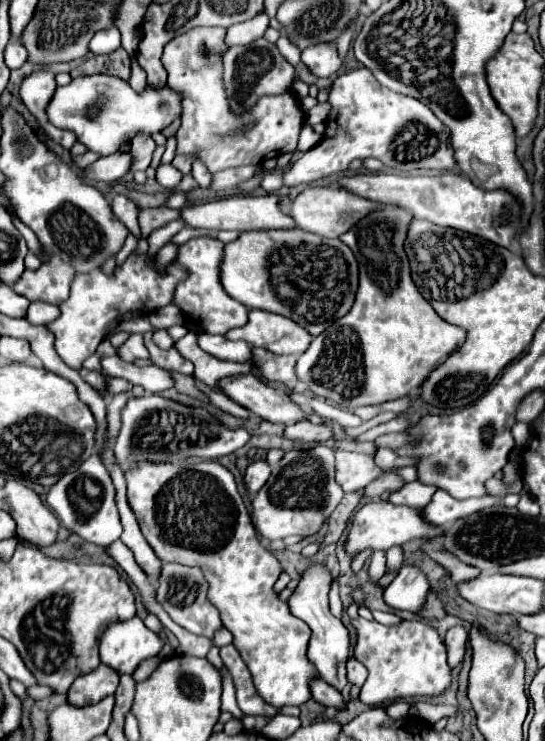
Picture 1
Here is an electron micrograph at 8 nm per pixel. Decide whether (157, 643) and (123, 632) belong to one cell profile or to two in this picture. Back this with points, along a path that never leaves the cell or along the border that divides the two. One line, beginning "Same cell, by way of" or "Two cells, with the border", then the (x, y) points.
Same cell, by way of (144, 633)

